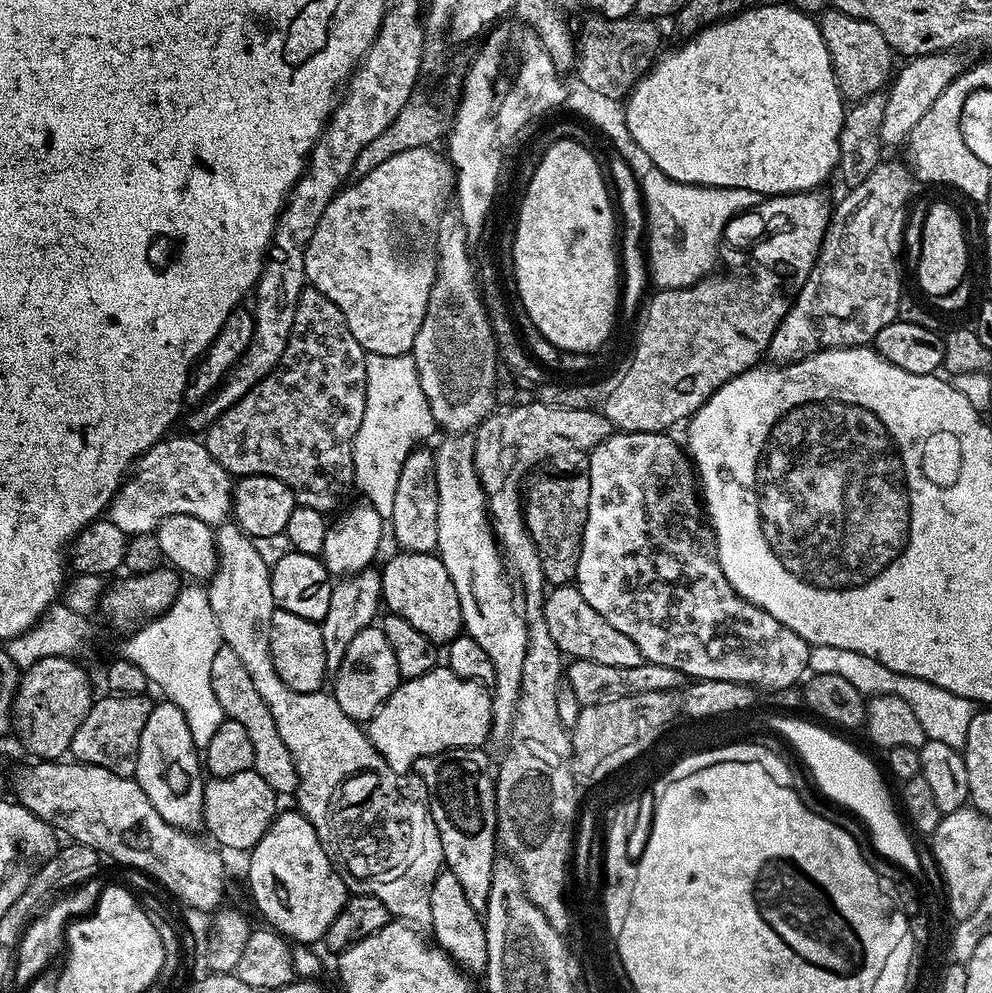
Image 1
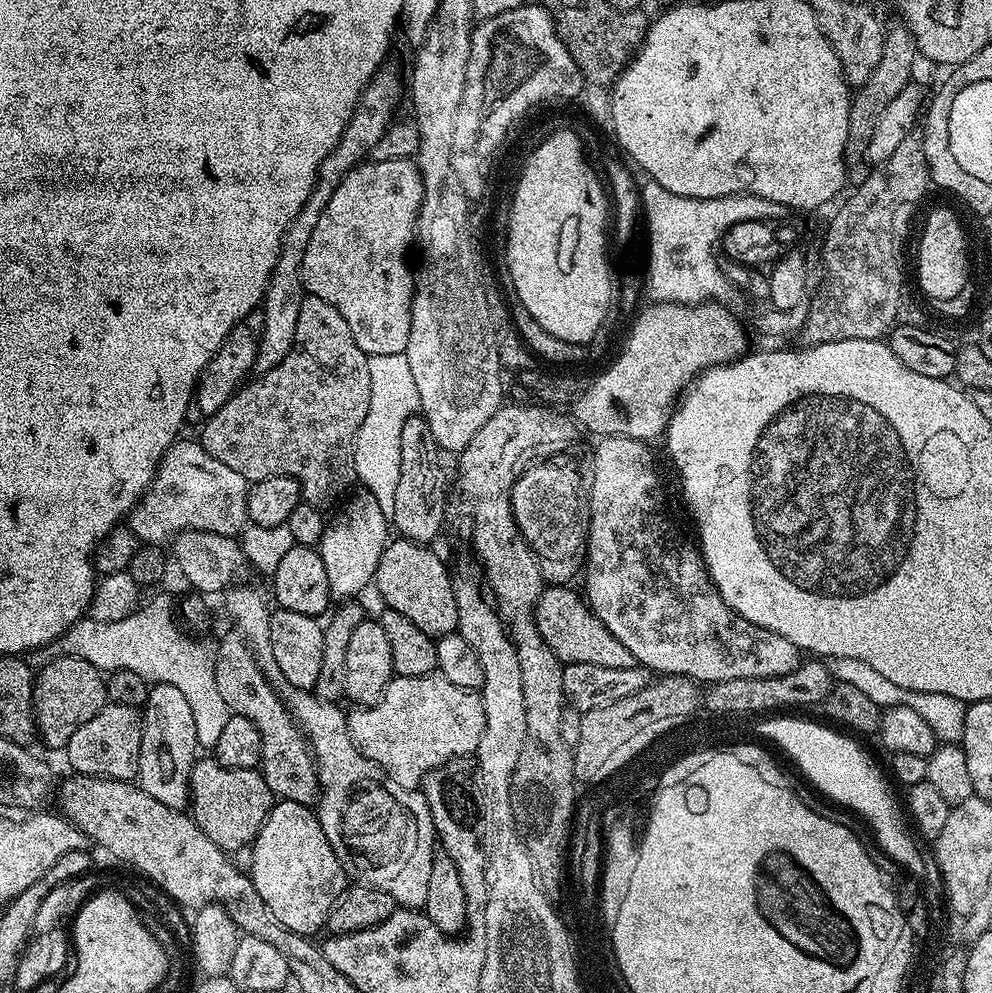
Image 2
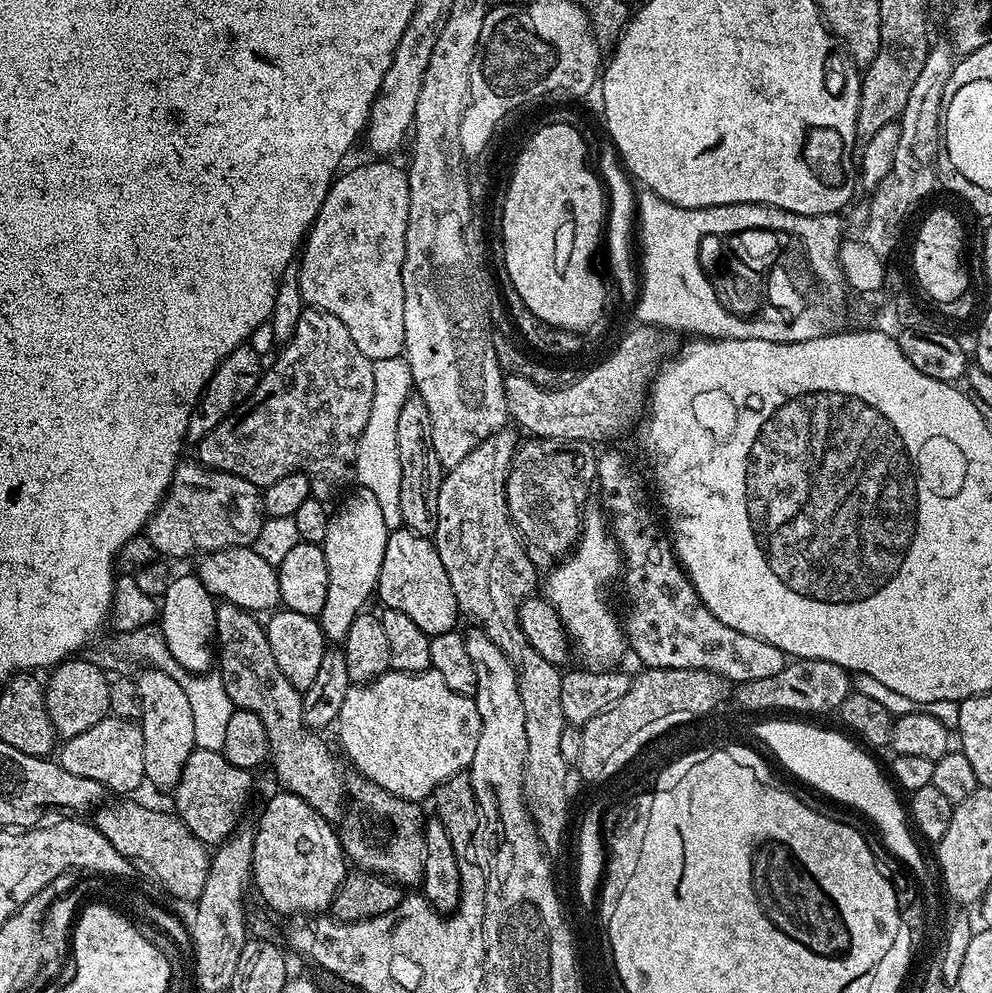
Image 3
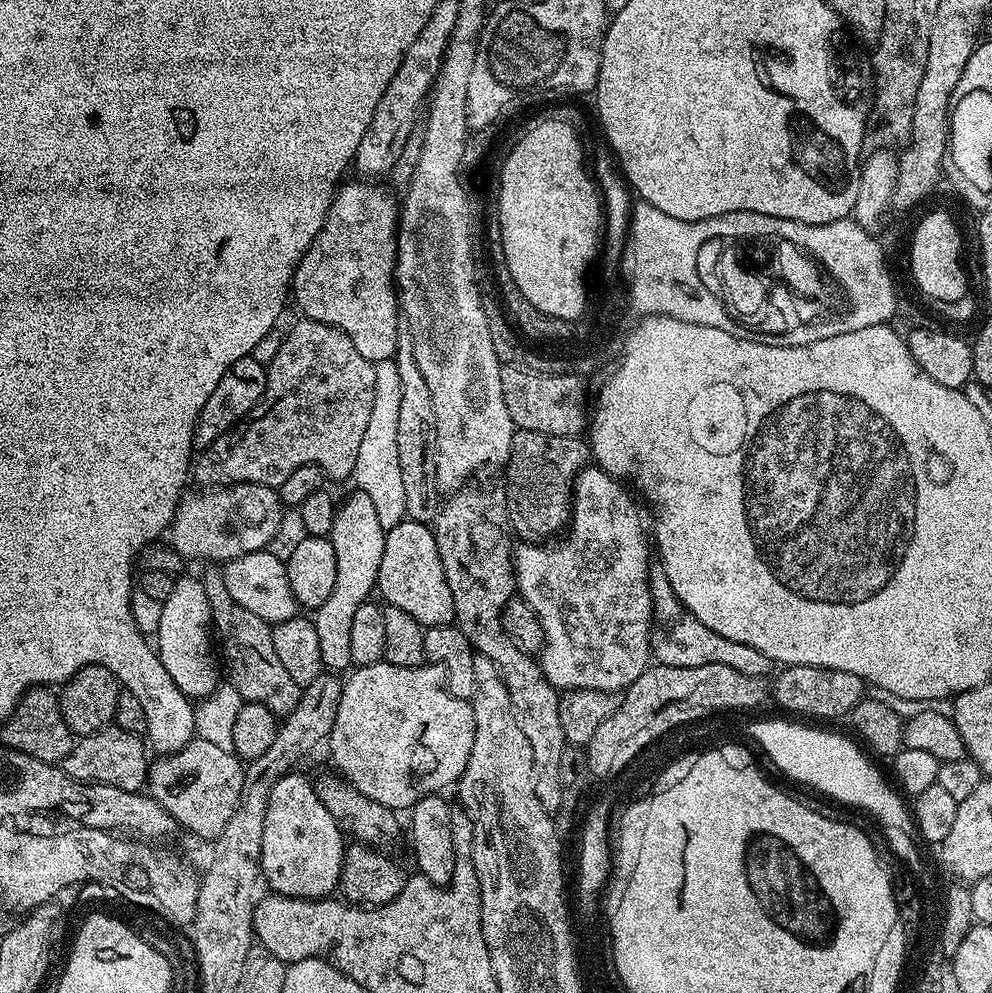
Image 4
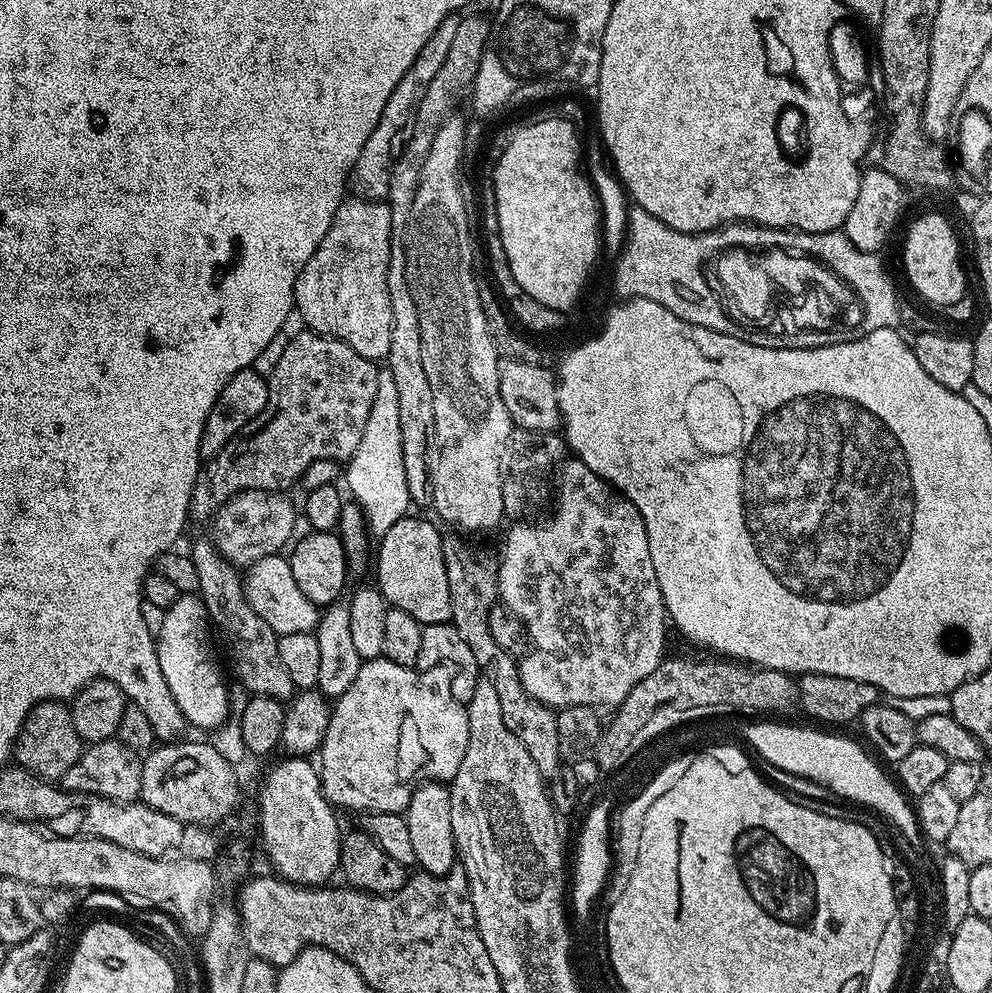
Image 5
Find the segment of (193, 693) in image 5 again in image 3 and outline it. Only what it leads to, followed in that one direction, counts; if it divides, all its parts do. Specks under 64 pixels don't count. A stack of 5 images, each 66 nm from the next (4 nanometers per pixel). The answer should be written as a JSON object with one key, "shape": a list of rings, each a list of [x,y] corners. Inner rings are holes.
{"shape":[[[195,574],[173,575],[168,588],[159,601],[158,631],[163,636],[170,654],[181,668],[193,674],[204,674],[214,664],[214,641],[216,639],[217,601]]]}

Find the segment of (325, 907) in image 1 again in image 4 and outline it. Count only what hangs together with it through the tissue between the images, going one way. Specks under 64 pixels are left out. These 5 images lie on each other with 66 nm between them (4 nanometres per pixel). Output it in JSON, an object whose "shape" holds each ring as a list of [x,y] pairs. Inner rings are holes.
{"shape":[[[293,770],[284,779],[279,780],[270,790],[266,826],[262,830],[262,858],[260,874],[265,885],[268,884],[277,896],[293,896],[303,900],[319,900],[331,893],[340,882],[340,866],[342,863],[342,833],[340,825],[332,819],[332,815],[324,810],[323,804],[316,798],[315,787],[300,780],[299,771]]]}

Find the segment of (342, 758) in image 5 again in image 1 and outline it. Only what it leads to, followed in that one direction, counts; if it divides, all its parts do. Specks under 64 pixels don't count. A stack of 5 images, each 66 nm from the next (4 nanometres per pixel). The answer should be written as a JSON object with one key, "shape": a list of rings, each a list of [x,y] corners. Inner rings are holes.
{"shape":[[[437,666],[418,678],[399,684],[394,694],[390,694],[390,698],[386,698],[383,706],[367,721],[366,731],[374,750],[382,754],[384,761],[394,771],[404,774],[423,756],[433,756],[451,748],[479,748],[487,745],[492,735],[492,693],[476,680],[458,678],[458,674],[446,666]]]}

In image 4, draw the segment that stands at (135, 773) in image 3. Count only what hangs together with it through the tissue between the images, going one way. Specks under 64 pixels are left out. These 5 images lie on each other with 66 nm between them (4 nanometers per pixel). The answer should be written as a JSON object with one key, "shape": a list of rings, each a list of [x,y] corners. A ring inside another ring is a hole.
{"shape":[[[109,726],[89,736],[79,737],[72,745],[71,754],[62,762],[62,767],[72,780],[86,784],[109,784],[127,792],[139,792],[148,782],[150,752],[140,736]]]}

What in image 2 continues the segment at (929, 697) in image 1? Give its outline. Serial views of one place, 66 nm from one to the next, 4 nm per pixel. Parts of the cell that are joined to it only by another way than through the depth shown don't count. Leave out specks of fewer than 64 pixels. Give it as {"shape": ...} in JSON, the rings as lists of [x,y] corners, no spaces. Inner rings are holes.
{"shape":[[[856,658],[829,659],[827,666],[832,671],[833,681],[855,686],[862,690],[881,710],[894,706],[910,706],[922,719],[929,724],[930,730],[934,730],[937,741],[945,744],[955,744],[963,741],[964,723],[966,722],[966,710],[968,704],[958,698],[950,698],[950,694],[930,694],[929,692],[915,692],[914,690],[902,690],[902,686],[894,686],[890,678],[882,678],[874,666],[866,666],[866,662],[858,662]]]}

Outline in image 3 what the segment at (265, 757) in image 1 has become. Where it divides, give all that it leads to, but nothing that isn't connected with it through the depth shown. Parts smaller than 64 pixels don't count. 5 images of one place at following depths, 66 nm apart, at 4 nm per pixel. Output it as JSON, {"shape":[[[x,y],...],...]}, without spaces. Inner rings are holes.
{"shape":[[[227,602],[216,606],[218,675],[236,708],[250,710],[266,726],[270,765],[285,793],[297,796],[317,817],[335,821],[344,808],[344,780],[332,752],[319,740],[317,733],[304,726],[304,697],[278,670],[270,650],[268,634],[253,613]]]}

